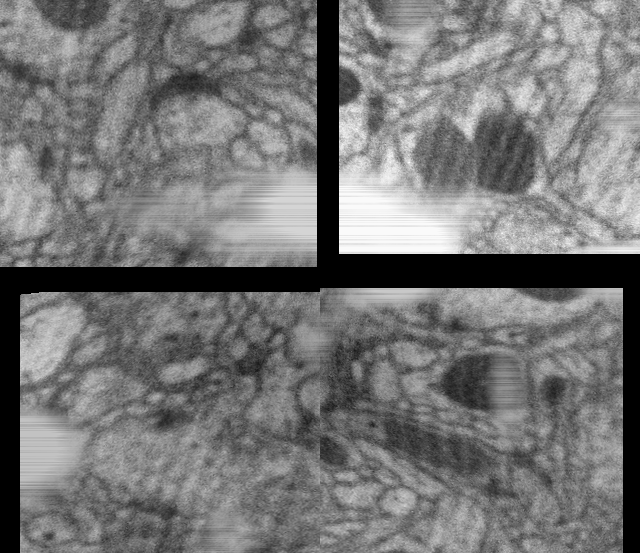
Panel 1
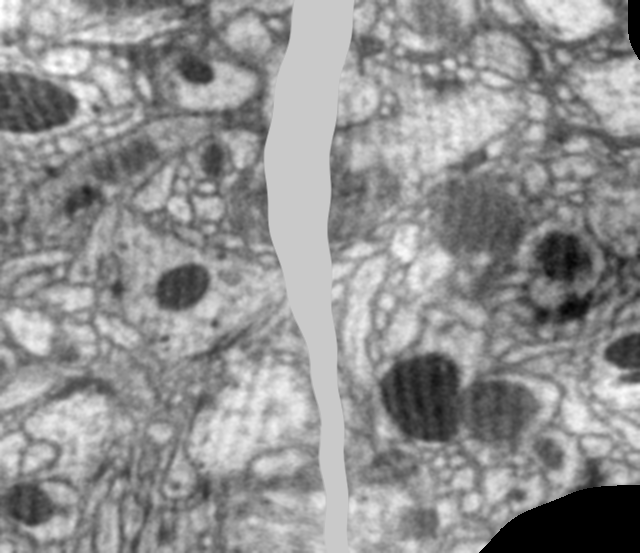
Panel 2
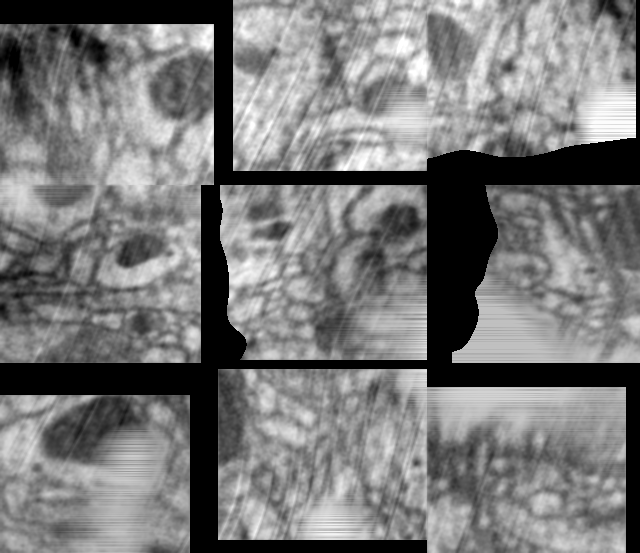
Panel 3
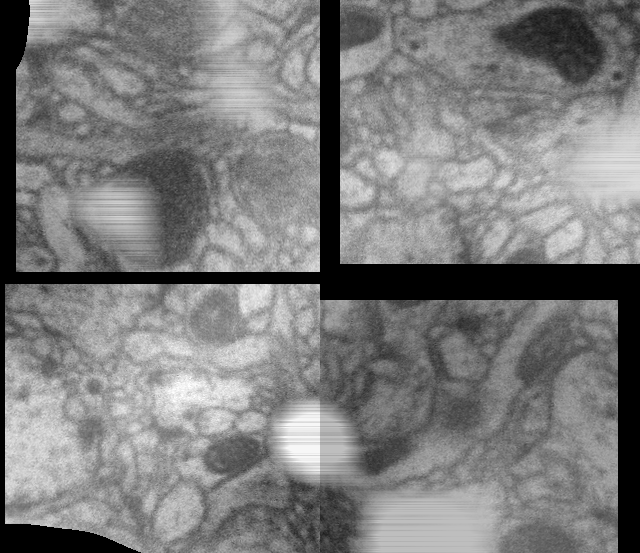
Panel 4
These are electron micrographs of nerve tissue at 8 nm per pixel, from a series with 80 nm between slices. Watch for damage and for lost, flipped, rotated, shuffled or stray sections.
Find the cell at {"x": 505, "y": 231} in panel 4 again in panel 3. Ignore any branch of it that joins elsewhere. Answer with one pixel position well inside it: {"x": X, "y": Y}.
{"x": 349, "y": 73}

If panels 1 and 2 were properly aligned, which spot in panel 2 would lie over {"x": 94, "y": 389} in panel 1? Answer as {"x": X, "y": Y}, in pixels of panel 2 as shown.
{"x": 505, "y": 49}

